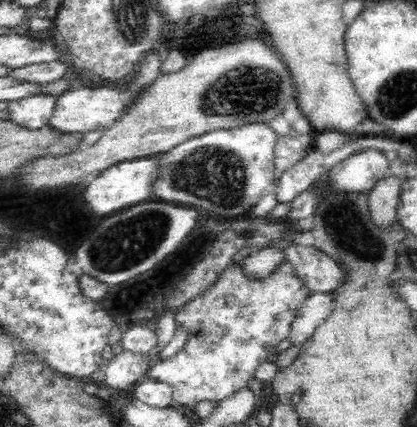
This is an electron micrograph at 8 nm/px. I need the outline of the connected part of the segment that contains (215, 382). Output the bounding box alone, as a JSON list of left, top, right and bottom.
[145,260,309,410]

